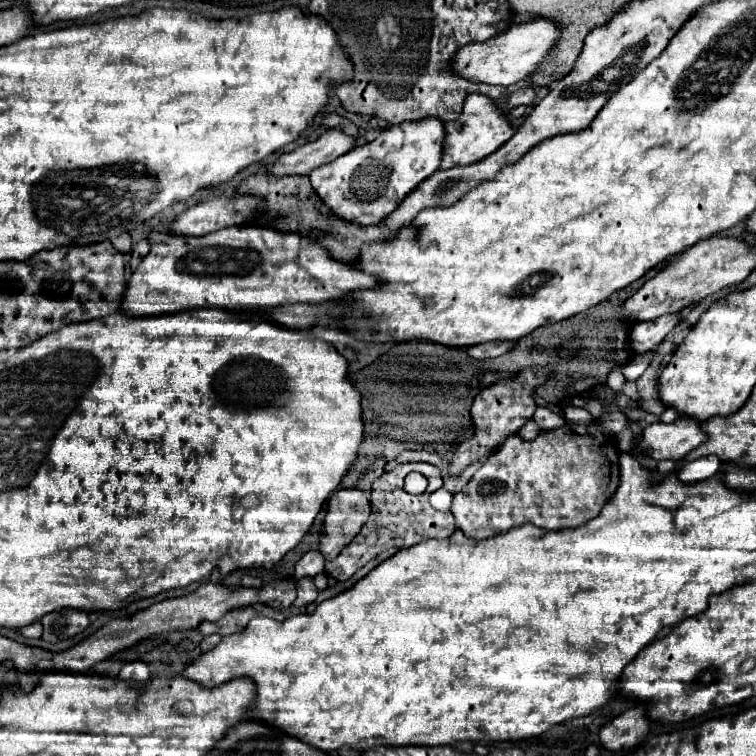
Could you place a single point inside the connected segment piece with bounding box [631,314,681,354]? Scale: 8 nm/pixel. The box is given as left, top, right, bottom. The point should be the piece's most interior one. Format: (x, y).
(648, 335)

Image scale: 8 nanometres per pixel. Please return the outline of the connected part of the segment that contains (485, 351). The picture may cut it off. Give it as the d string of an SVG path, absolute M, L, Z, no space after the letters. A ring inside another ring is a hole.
M499 340L499 342L487 342L487 344L477 344L467 348L469 356L475 360L489 360L489 358L497 358L507 354L513 348L513 342L509 340Z

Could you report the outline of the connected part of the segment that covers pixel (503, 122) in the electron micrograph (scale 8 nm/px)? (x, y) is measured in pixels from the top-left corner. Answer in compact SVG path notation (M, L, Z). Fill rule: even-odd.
M483 94L467 96L461 118L457 122L447 122L445 130L447 136L445 136L445 154L441 160L441 168L451 168L455 164L473 164L485 158L487 154L495 152L501 144L505 144L513 136L513 128L507 116L489 96Z

